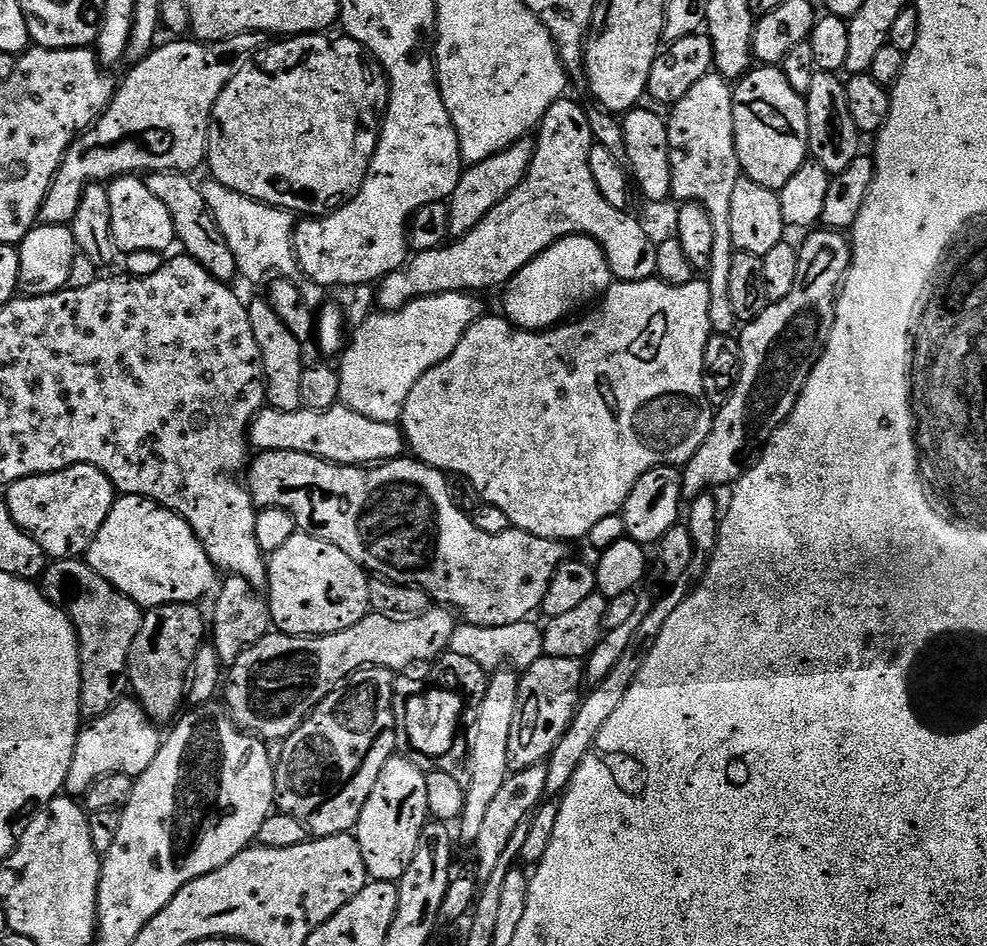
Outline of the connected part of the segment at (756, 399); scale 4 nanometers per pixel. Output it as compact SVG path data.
M821 227L819 230L812 230L807 233L808 236L804 240L804 245L799 245L798 251L800 254L800 262L803 267L800 269L800 277L794 286L794 290L790 290L790 294L786 294L786 298L769 303L766 310L762 310L762 314L757 320L749 320L743 325L742 331L739 333L738 341L740 343L740 376L736 380L736 385L732 388L730 395L719 405L718 411L715 413L712 429L706 438L706 442L702 442L702 446L688 459L687 464L683 465L682 475L684 478L684 494L685 497L695 498L705 495L709 490L716 490L712 488L720 488L723 484L727 486L735 485L737 480L741 480L748 472L748 469L756 463L758 453L763 449L764 445L768 443L769 438L779 430L786 422L786 418L794 410L794 406L798 402L798 398L802 394L802 390L806 386L806 382L812 373L812 365L817 364L820 360L820 355L824 353L825 348L828 347L828 339L832 333L834 326L834 318L836 317L836 297L844 283L844 277L848 275L848 268L852 264L852 245L849 237L843 231L833 230L831 228Z

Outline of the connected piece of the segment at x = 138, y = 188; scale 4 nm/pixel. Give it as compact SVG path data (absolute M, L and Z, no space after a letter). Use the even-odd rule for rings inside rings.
M139 175L118 176L107 185L110 200L110 230L112 240L121 253L134 251L154 251L167 253L171 244L177 243L174 222L170 210L150 194L147 183Z

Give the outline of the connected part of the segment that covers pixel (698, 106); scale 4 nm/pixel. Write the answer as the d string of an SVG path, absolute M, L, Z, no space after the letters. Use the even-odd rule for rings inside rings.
M710 74L696 83L686 93L686 98L671 105L667 117L671 199L700 204L706 214L710 214L710 222L714 222L714 254L712 266L706 273L710 290L710 326L713 333L725 334L735 333L738 328L734 309L730 306L730 262L734 255L730 238L730 197L734 195L734 185L742 179L742 173L734 138L732 89L733 85L723 76Z

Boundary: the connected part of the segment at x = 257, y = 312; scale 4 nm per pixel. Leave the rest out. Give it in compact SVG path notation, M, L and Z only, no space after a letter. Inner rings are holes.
M267 299L251 301L248 304L250 314L250 330L254 330L254 342L258 342L258 350L262 354L264 367L264 395L269 408L277 408L280 412L299 412L302 407L302 374L306 367L305 349L286 330L286 326L278 319L278 314L270 307Z

